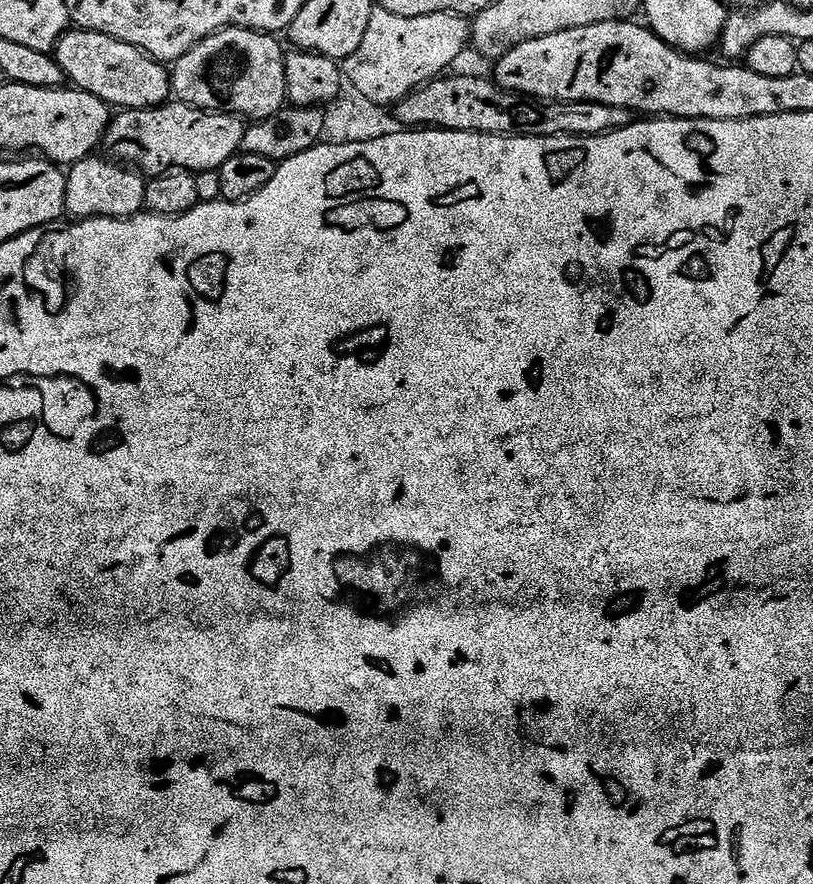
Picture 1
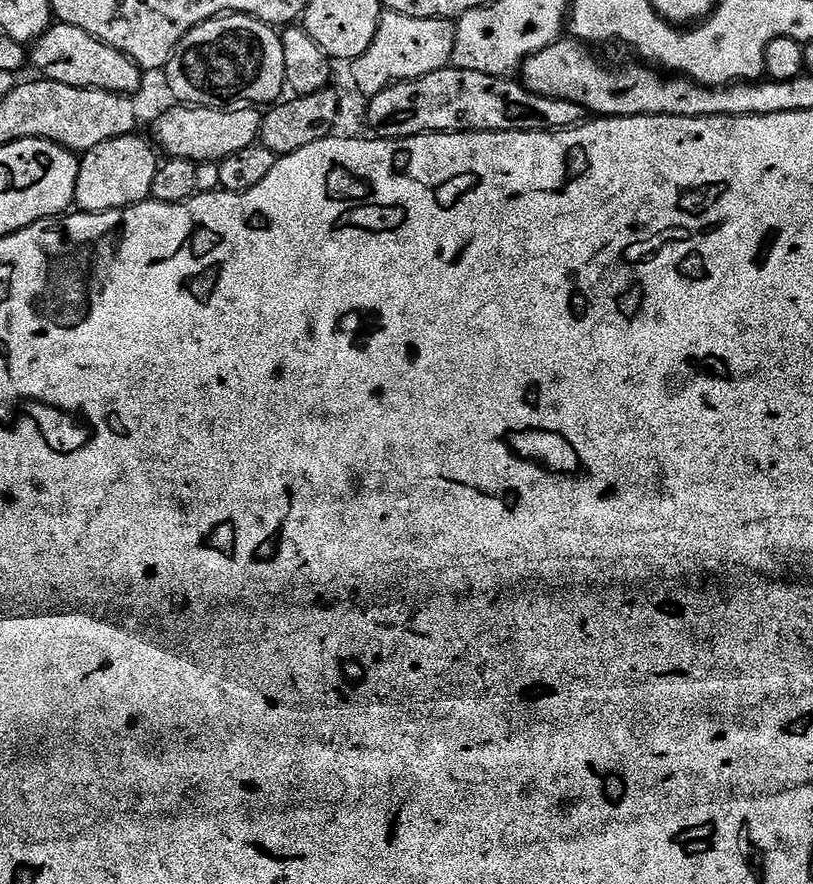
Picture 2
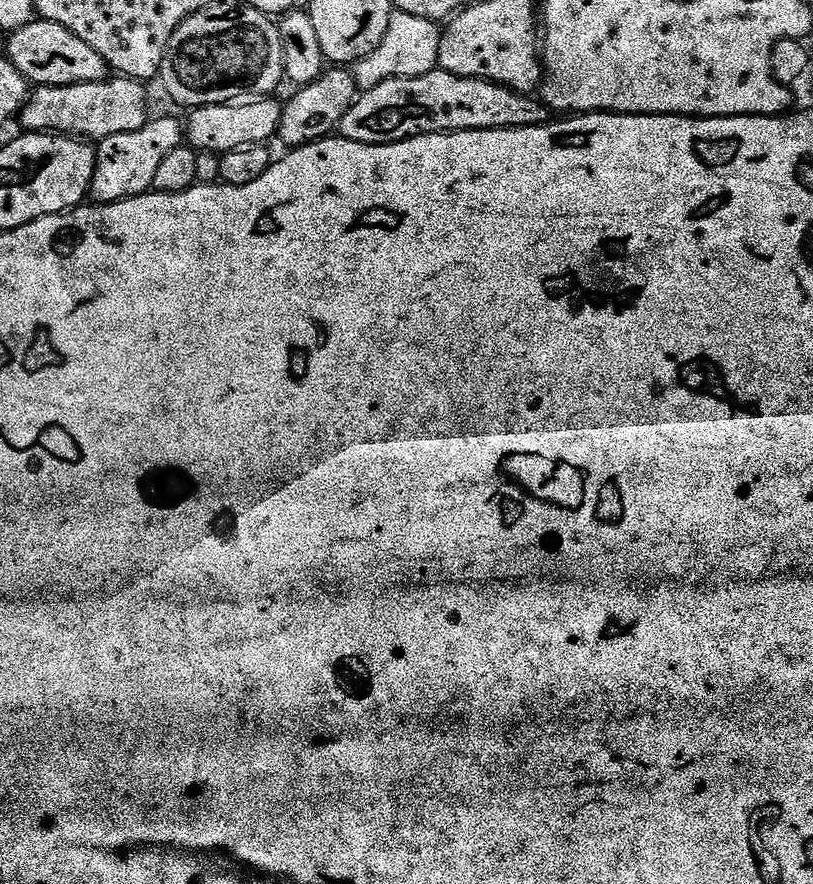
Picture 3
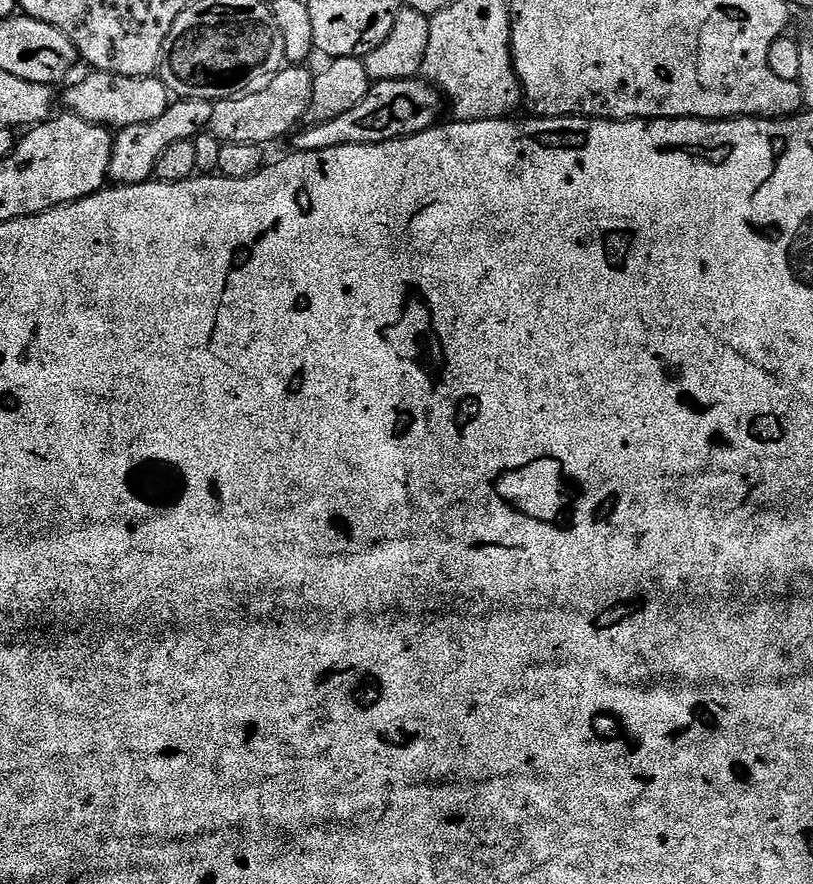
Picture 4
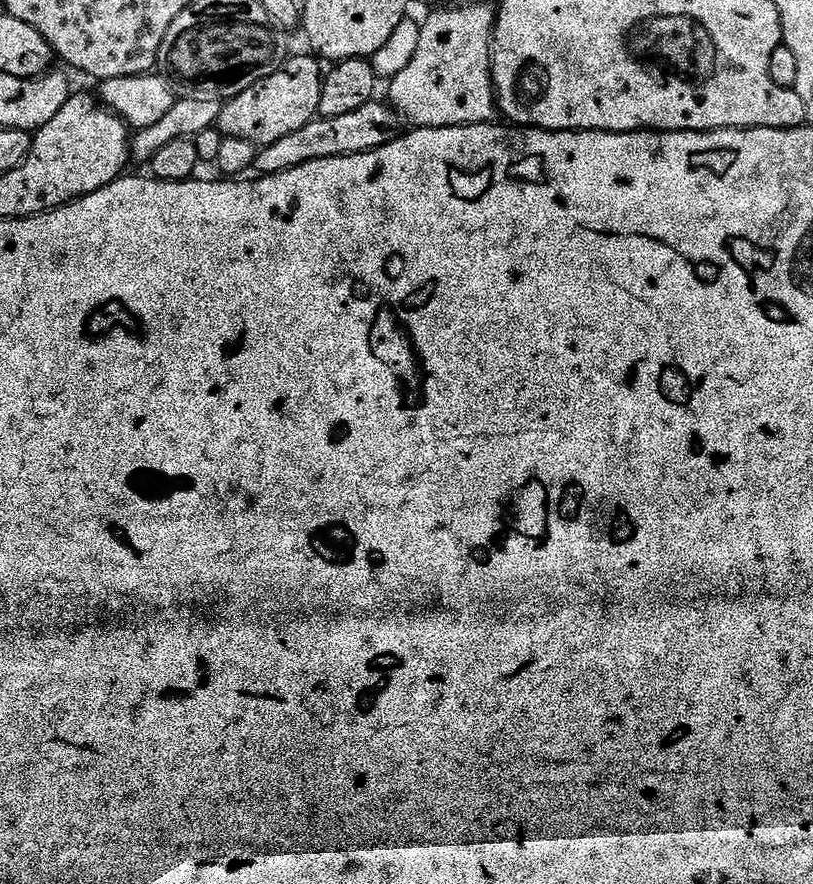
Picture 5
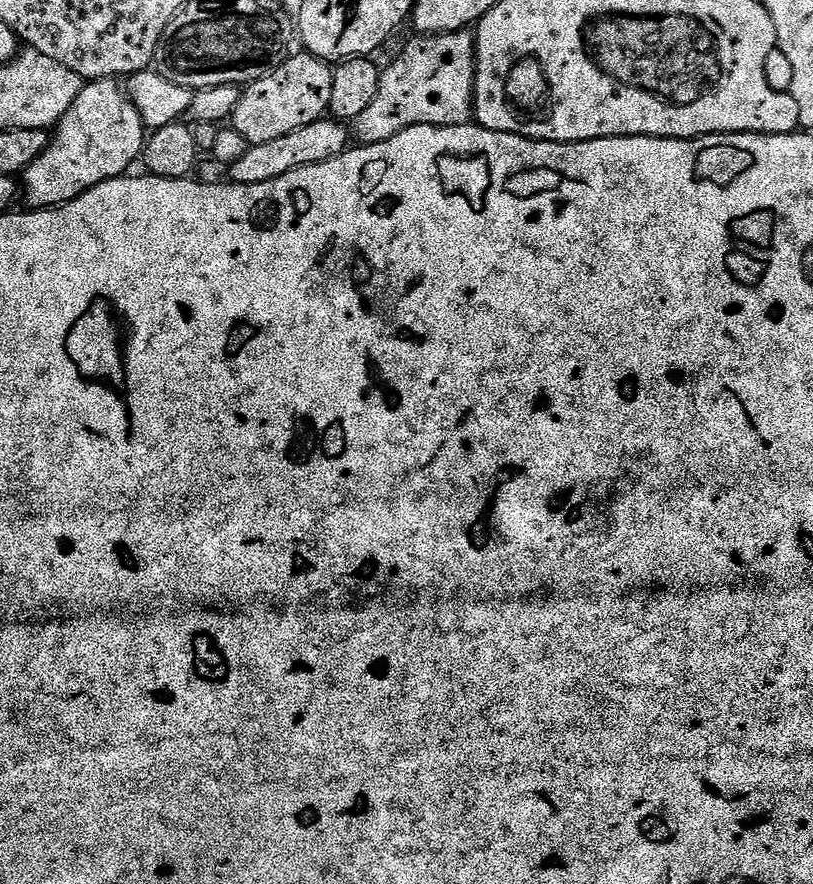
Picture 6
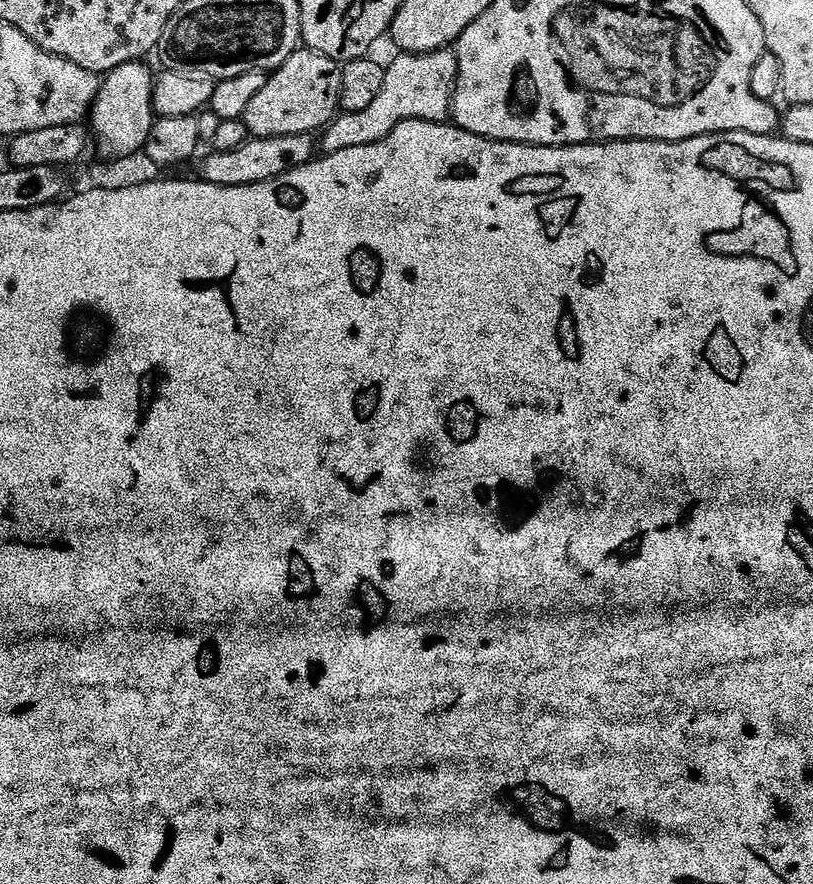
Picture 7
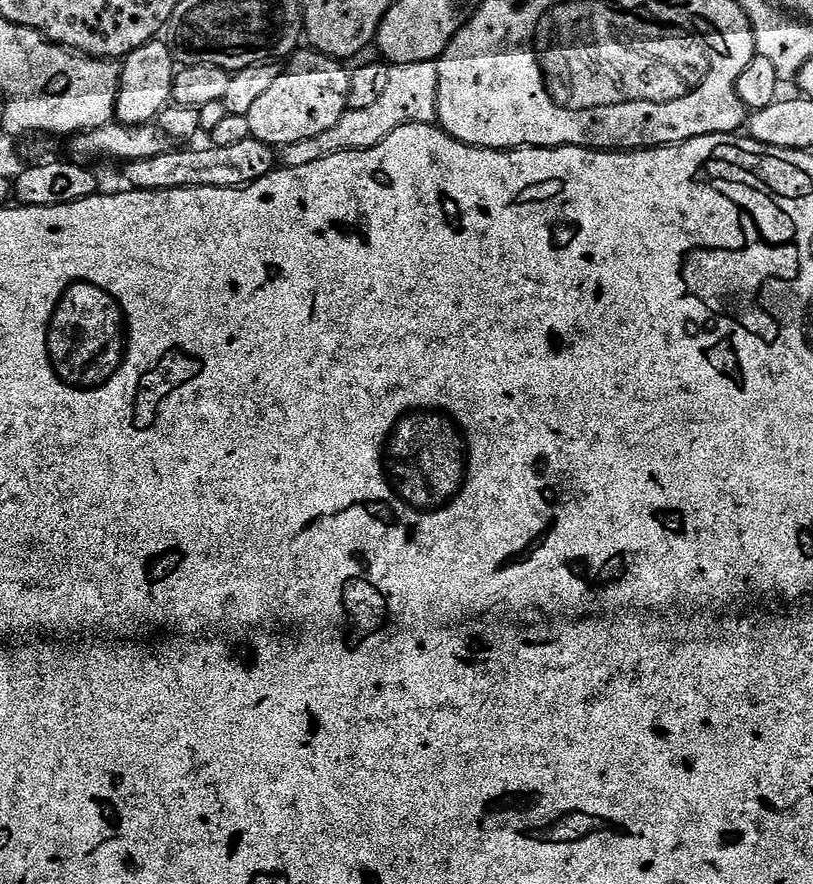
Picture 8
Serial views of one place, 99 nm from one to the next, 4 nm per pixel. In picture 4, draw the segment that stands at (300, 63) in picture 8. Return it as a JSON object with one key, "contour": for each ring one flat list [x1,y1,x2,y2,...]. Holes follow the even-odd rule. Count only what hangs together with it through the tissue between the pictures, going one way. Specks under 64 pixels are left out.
{"contour":[[285,66,272,79,268,88,251,92,248,96,237,96,234,100,215,101,212,105,210,131,222,142,269,146,275,140,282,139,288,131,291,133,297,127,295,124,307,117,313,90,313,69,308,69,308,66]]}

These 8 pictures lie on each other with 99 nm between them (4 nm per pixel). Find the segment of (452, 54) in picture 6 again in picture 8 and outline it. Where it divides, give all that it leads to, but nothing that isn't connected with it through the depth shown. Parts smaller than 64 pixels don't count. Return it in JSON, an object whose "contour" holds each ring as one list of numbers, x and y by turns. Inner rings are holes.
{"contour":[[434,60,413,64,394,64,390,67,390,83,382,99,366,106,366,110,349,108,335,126,318,134,318,138,306,138,283,149,282,160,289,168,310,166,330,154,353,152,370,146,378,146,382,138,394,134,396,128,407,124,436,124,438,114,438,63]]}

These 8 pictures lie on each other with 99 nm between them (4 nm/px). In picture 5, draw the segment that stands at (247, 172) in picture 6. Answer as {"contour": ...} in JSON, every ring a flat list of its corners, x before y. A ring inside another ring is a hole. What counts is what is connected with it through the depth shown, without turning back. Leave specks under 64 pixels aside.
{"contour":[[373,102,358,106,358,110,350,110,350,114,342,114,338,118,326,116,311,120,309,124,302,126,302,130,294,130,294,134,286,134,286,138,278,138,278,142,263,145,256,154,255,171,273,176,311,160,347,156,350,152,369,152,381,148,392,141,401,131,400,124,402,125,396,109,384,104]]}

